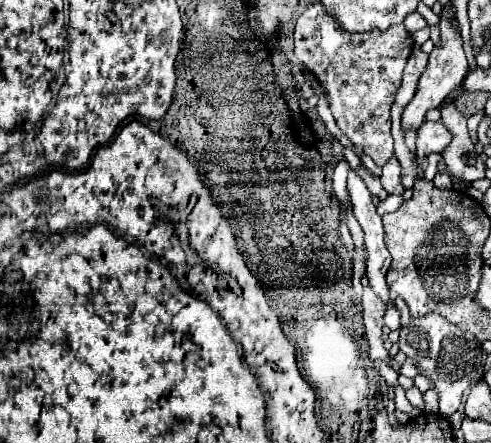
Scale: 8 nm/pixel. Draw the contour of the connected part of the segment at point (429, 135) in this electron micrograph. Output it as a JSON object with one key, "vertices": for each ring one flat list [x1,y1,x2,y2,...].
{"vertices":[[424,121,422,127,418,127,418,131,416,131,416,159,418,159,418,163,422,163,422,159,430,153,442,153,450,141,452,141,452,135,442,123]]}

